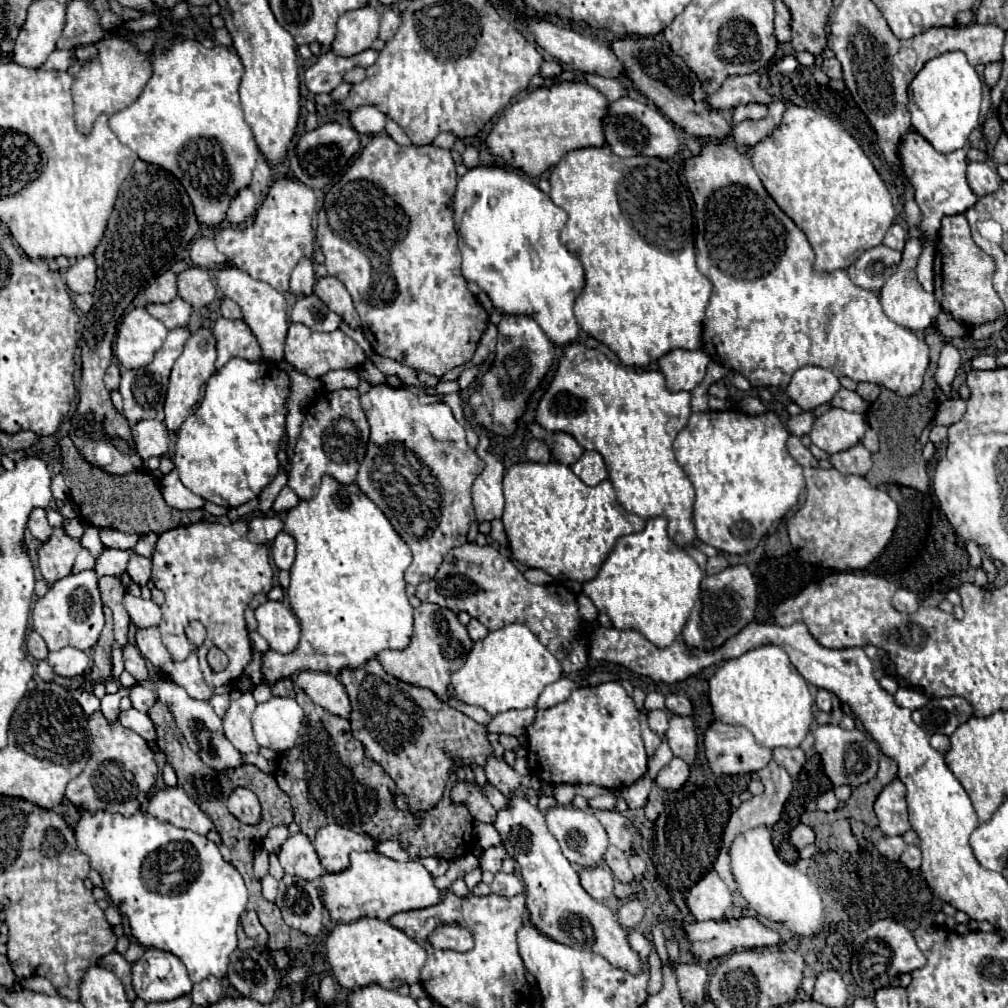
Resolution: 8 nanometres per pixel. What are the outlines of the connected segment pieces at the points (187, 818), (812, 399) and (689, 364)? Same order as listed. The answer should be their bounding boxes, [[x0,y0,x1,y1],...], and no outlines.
[[148,786,212,834],[786,366,840,410],[658,350,710,390]]

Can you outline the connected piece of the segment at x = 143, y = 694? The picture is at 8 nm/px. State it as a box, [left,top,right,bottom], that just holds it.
[130,684,158,712]

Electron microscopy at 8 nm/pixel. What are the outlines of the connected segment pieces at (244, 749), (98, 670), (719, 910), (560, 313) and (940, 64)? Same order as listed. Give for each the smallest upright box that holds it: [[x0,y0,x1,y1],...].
[[224,692,260,754],[90,608,114,682],[686,870,732,920],[452,166,584,346],[908,52,982,152]]

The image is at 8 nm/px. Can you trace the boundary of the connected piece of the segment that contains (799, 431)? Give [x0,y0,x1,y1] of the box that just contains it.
[786,412,814,436]

